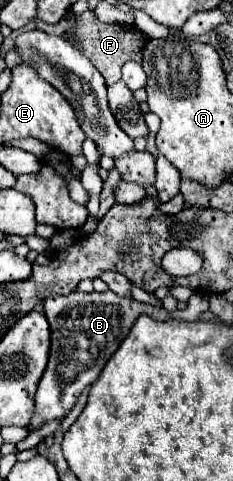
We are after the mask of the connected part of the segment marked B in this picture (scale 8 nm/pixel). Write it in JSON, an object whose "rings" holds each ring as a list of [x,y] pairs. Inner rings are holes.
{"rings":[[[73,291],[71,295],[53,295],[43,301],[45,317],[51,327],[51,351],[49,363],[41,377],[37,395],[35,395],[35,411],[29,423],[29,431],[41,429],[45,423],[53,419],[63,419],[75,407],[79,395],[85,387],[89,387],[101,373],[107,359],[115,353],[121,341],[127,337],[129,329],[133,327],[135,319],[143,313],[151,315],[153,319],[183,319],[183,321],[197,321],[203,311],[209,309],[207,297],[201,293],[193,293],[185,311],[169,313],[163,307],[155,307],[149,303],[139,303],[131,297],[115,295],[113,291],[105,293],[83,293]]]}

